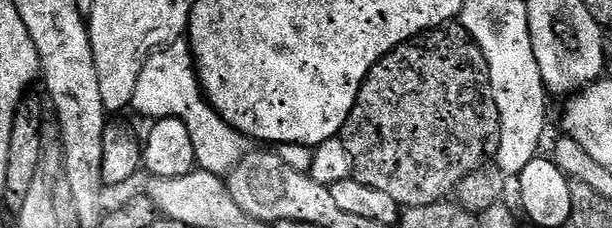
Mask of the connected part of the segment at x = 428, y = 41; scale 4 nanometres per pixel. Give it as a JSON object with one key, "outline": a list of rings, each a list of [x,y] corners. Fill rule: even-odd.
{"outline":[[[461,26],[432,28],[429,32],[424,32],[422,35],[401,44],[399,48],[395,48],[382,60],[378,60],[376,66],[372,66],[372,70],[368,70],[368,74],[358,91],[356,102],[344,122],[340,139],[343,142],[344,150],[350,156],[353,179],[364,182],[364,186],[372,186],[372,190],[381,190],[384,194],[396,198],[396,202],[403,209],[443,203],[449,197],[446,195],[449,192],[451,195],[464,177],[481,168],[495,155],[498,143],[501,140],[500,114],[497,112],[496,102],[493,100],[488,62],[485,61],[480,46],[470,37],[469,32]]]}

